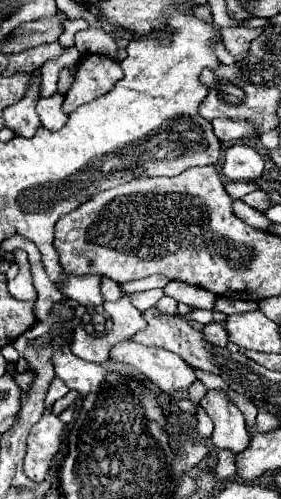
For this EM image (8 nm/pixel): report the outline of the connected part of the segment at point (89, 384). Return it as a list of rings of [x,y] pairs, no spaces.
[[[66,346],[58,356],[54,356],[56,376],[66,382],[70,390],[78,390],[82,396],[90,392],[98,392],[104,384],[108,368],[104,364],[92,364],[76,358]]]

